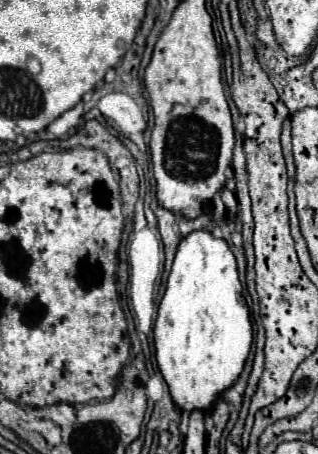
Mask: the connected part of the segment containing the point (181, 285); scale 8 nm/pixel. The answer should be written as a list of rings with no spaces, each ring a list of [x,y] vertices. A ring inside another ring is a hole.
[[[195,230],[181,238],[153,323],[157,364],[181,410],[207,410],[239,378],[253,342],[237,262],[225,238]]]

